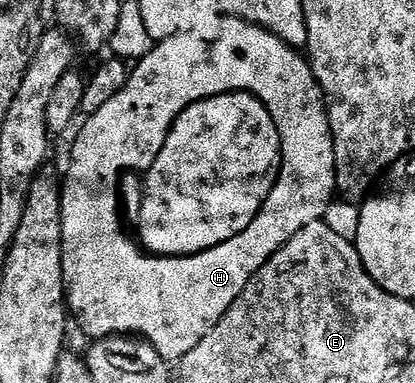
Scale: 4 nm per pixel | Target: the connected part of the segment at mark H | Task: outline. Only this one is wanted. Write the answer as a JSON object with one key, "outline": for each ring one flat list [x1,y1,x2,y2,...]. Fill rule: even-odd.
{"outline":[[223,16,215,25,206,25,203,29,191,27,184,33,177,33,175,37,161,38,149,55,142,58,129,70,129,77,126,85,114,97,107,100,103,106,95,113,89,114,85,119,86,126,78,133,78,142,71,151,70,170,66,173,66,181,62,185,62,281,66,285,66,303,69,312,78,320,78,325,90,336,90,339,101,339,103,337,113,337,115,335,137,335,139,338,149,341,152,347,168,363,177,363,182,360,192,347,200,343,212,330,219,325,226,312,236,303,236,299,248,287,248,283,259,271,264,268,271,255,284,248,290,240,295,237,300,230,308,227,312,223,323,220,330,209,330,204,334,201,334,193,339,192,338,187,338,163,336,161,336,151,334,150,334,132,330,129,330,115,326,107,326,99,322,95,322,88,318,85,318,79,314,74,313,67,309,60,302,57,295,46,289,45,284,39,280,39,275,33,269,33,267,29,262,29,259,25,253,25,250,21,245,21,239,17],[218,89,254,89,254,93,262,93,266,101,270,101,270,109,274,109,274,117,278,117,278,125,282,125,282,137,286,137,286,173,282,173,282,185,274,189,274,197,270,197,270,205,266,205,266,213,262,213,262,221,246,233,246,237,238,237,238,241,230,241,230,245,222,245,222,249,214,249,214,253,206,253,206,257,197,257,192,253,191,261,186,261,182,257,158,257,154,261,146,261,146,257,138,257,134,253,134,245,126,245,126,237,118,233,118,217,114,217,114,181,118,181,118,169,138,170,138,165,152,165,148,161,136,159,134,153,158,153,158,145,162,145,162,133,166,133,166,125,170,125,170,117,186,105,186,101,194,101,194,97,202,97,202,93,218,93]]}

